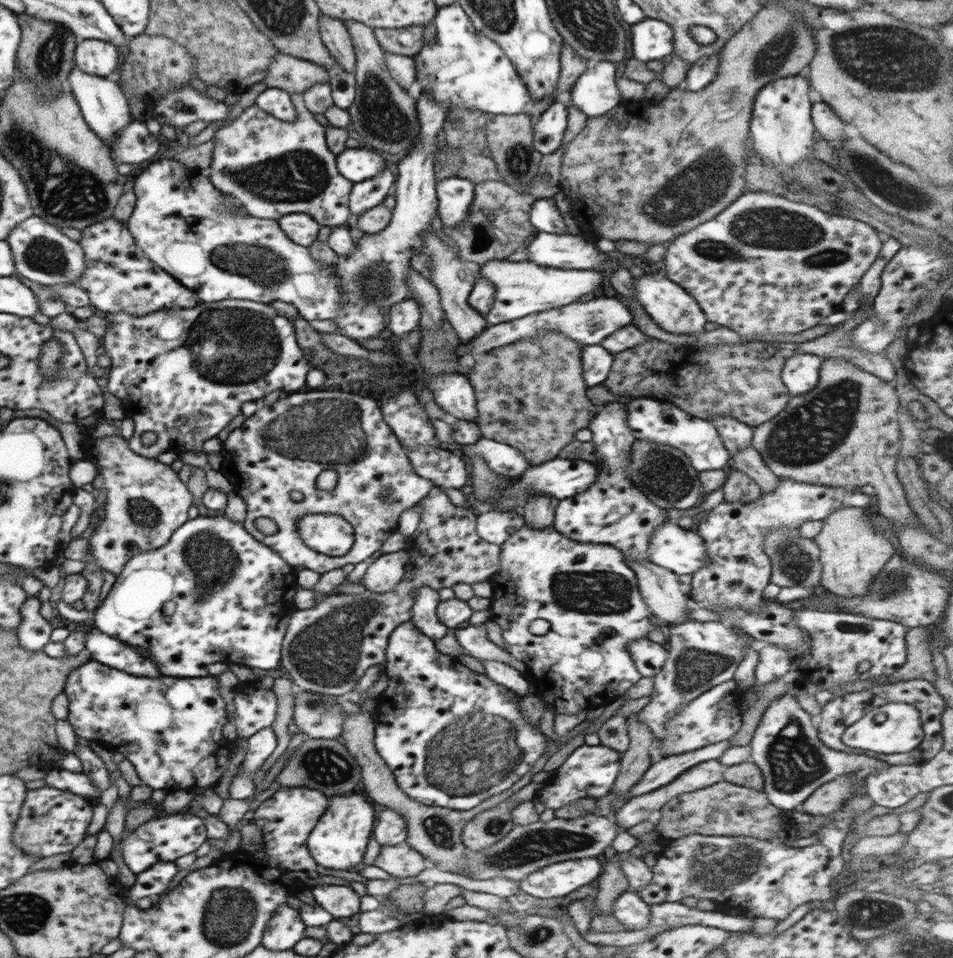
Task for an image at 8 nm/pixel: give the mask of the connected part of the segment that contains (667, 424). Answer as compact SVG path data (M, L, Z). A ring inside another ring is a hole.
M635 397L626 406L626 420L635 440L644 440L651 447L681 450L682 454L688 458L691 468L698 473L723 469L732 458L712 422L690 416L678 405L651 397Z

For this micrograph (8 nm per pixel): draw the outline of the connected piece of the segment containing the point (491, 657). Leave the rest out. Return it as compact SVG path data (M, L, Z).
M485 623L478 625L468 625L461 629L455 629L455 636L460 646L464 648L464 653L484 661L504 661L513 666L524 677L531 677L527 666L517 658L514 658L504 648L496 646L487 637Z

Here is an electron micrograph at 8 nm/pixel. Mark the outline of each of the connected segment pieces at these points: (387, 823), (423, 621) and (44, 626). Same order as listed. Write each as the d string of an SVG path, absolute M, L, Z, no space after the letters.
M381 808L376 818L376 827L373 828L373 835L381 846L394 846L404 843L407 839L406 819L396 810Z
M429 586L417 588L415 601L411 608L411 620L422 634L429 636L433 641L440 640L448 634L448 627L442 624L437 617L437 606L440 602L438 591Z
M37 596L28 597L21 606L21 623L17 626L17 633L21 647L29 651L43 649L51 642L53 631L50 621L40 615L41 600Z

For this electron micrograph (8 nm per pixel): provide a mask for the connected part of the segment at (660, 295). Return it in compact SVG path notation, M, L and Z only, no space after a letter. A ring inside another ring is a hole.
M651 272L640 279L635 278L635 287L637 300L662 330L670 334L694 334L694 332L704 331L707 318L697 300L690 296L684 288L668 280L666 276L656 276Z

